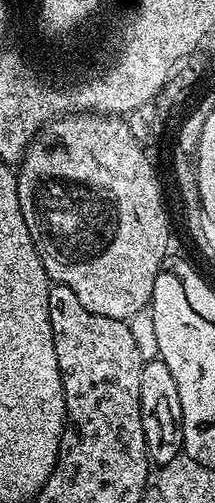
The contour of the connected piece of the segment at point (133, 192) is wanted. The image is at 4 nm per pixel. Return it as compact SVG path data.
M69 114L61 118L55 125L41 130L37 134L25 151L16 171L18 205L22 209L26 229L30 229L34 249L38 249L38 257L46 269L49 280L53 284L71 289L74 297L78 297L78 301L82 301L82 305L86 305L86 309L90 309L90 313L98 313L102 317L129 321L139 310L149 306L154 293L154 281L158 281L158 273L170 255L168 252L168 211L164 208L164 191L159 187L160 179L156 176L151 161L144 155L147 155L145 148L134 139L123 118L105 114Z

